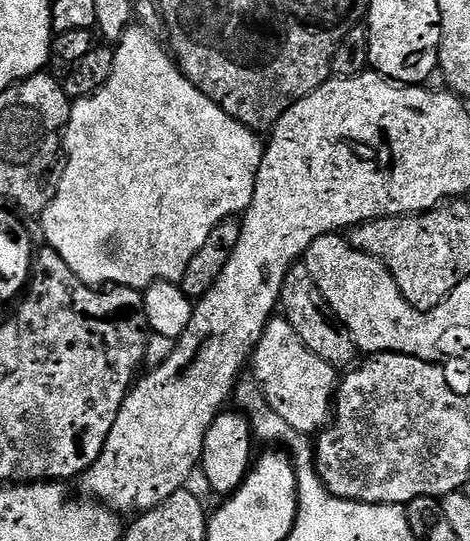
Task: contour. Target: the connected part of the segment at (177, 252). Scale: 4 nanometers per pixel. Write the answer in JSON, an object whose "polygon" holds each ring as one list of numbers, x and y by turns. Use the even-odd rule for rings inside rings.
{"polygon":[[131,25,123,33,121,39,116,40,115,50,113,52,113,68,111,69,111,77,107,77,107,81,93,95,85,95,83,98,76,100,69,108,69,123,63,132,63,159,65,155,65,168,61,171,61,180,57,183,57,192,52,195,46,202,44,211,39,216,41,222,41,231,45,234,44,242,53,248,55,253,59,253,59,257,63,257,63,261,67,261,67,265,71,269,71,273,75,273,75,277,79,277,83,282,88,283,90,287,98,289,104,288,106,285,114,287,136,287,144,289,150,287,152,283,176,283,180,284,183,273,187,273,187,265,191,265,191,257,195,257,195,253,199,253,199,249,203,249,203,241,207,241,207,237,211,237,211,229,215,229,215,225,219,225,219,221,224,219,232,219,240,216,251,205,251,197,255,193,255,181,257,180,257,170,261,164,261,154,263,151,263,139,258,132,252,127,245,127,239,121,235,121,235,117,231,117,224,109,215,101,211,101,211,97,207,97,200,91,191,80,188,79,177,66,172,54,156,39,154,32,144,25]]}

